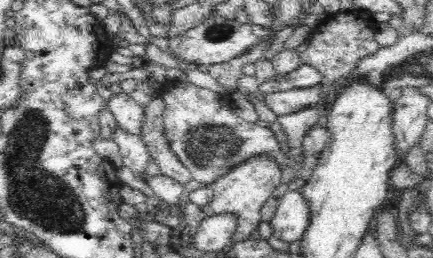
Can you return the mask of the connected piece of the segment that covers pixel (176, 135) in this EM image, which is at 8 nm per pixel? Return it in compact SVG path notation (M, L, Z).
M177 82L174 87L163 91L160 97L165 105L164 135L169 142L169 150L192 173L196 185L214 183L239 163L245 163L255 155L270 155L281 168L282 183L295 184L299 170L289 166L289 159L272 129L241 120L231 111L231 97L225 92L215 93L189 82Z

